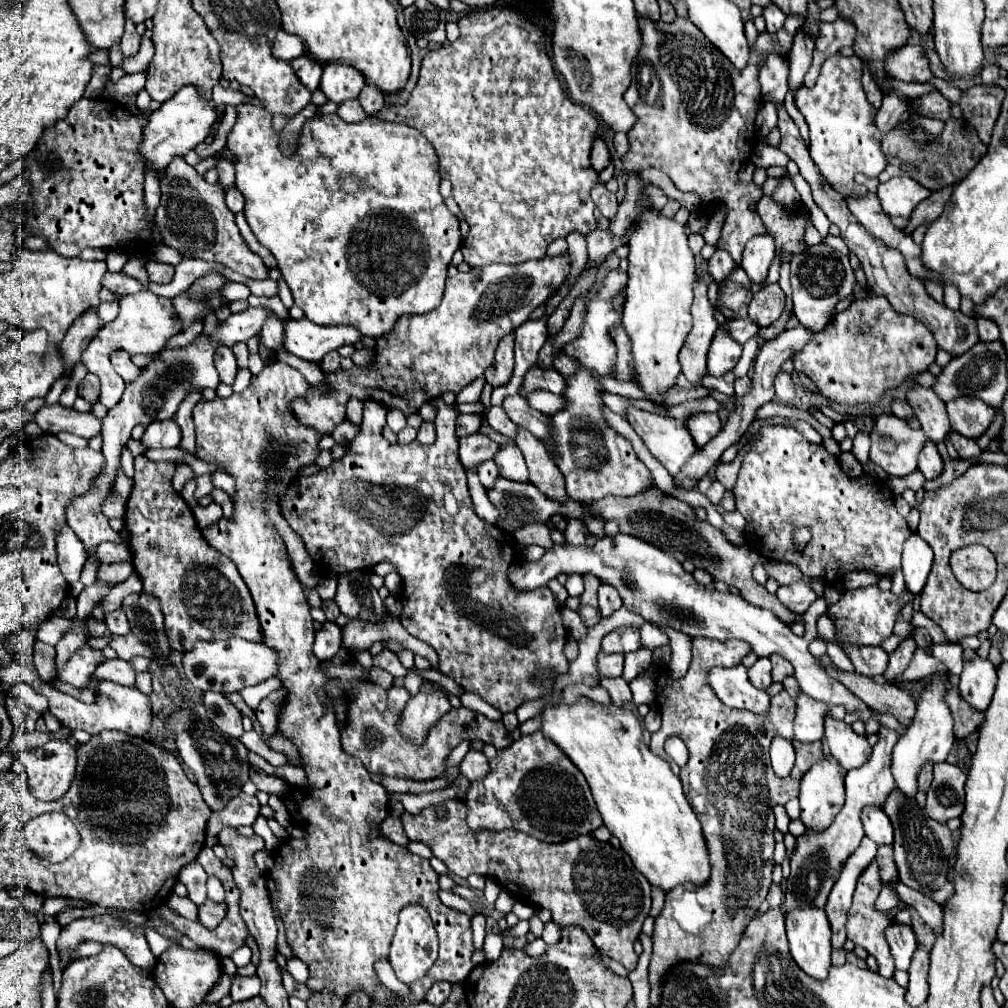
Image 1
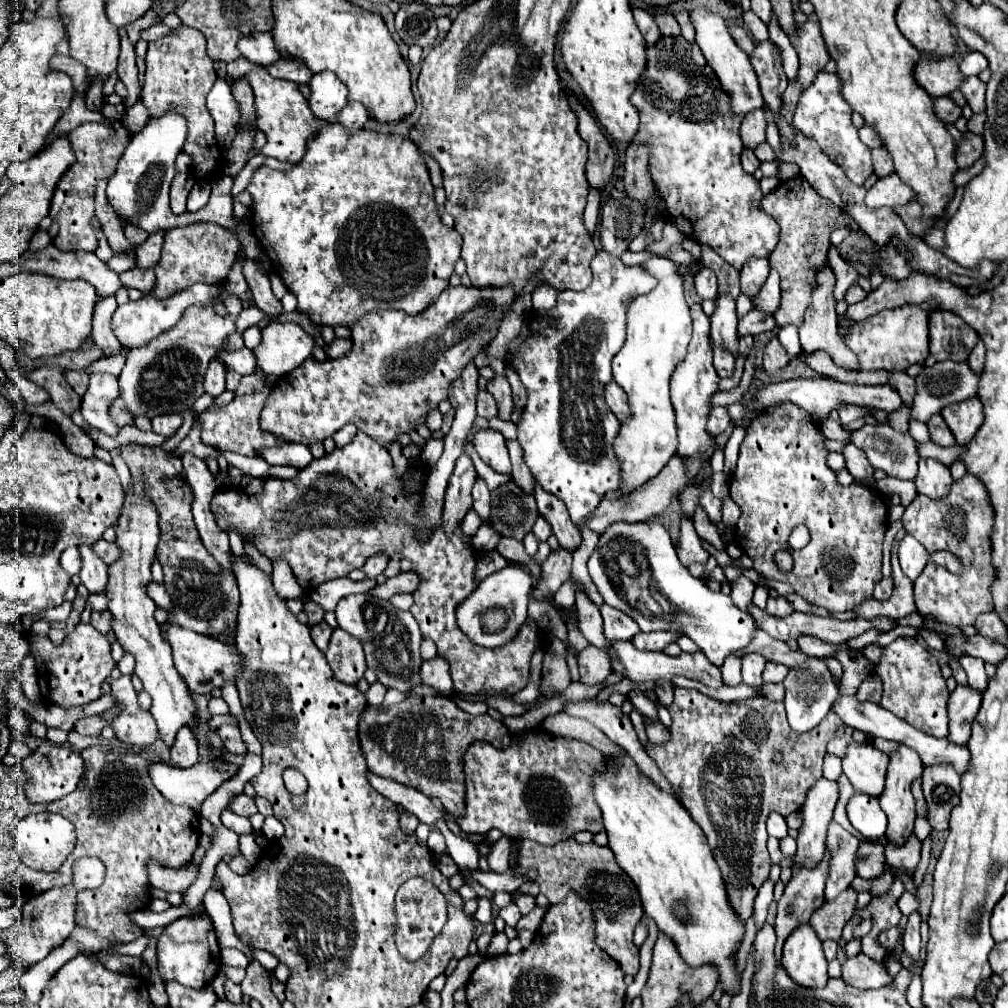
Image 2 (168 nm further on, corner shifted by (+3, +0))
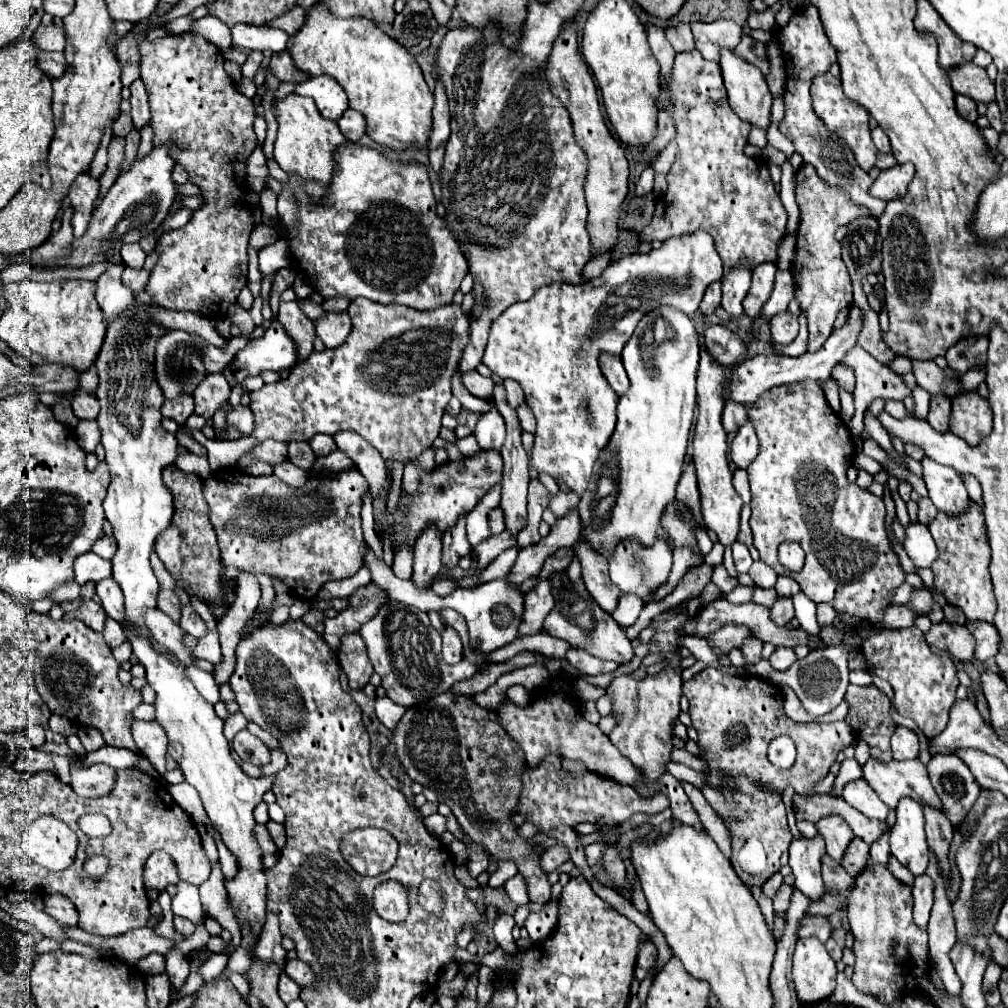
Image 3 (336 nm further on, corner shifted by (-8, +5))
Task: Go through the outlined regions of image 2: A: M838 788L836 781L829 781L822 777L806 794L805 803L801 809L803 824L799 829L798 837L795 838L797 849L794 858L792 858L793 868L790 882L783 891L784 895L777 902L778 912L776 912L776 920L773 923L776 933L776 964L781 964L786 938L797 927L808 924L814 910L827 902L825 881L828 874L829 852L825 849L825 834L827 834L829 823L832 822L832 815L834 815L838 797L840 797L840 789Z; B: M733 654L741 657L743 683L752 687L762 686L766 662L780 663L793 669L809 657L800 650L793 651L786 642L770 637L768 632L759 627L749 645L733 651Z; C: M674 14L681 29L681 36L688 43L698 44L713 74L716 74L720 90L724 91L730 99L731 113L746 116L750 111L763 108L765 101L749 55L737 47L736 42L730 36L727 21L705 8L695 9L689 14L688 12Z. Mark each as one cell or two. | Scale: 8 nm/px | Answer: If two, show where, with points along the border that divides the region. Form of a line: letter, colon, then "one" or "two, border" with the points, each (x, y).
A: two, border (826, 851), (816, 866), (793, 866)
B: two, border (741, 657), (747, 652), (758, 652), (767, 661)
C: two, border (689, 14), (688, 16), (694, 30), (695, 43)

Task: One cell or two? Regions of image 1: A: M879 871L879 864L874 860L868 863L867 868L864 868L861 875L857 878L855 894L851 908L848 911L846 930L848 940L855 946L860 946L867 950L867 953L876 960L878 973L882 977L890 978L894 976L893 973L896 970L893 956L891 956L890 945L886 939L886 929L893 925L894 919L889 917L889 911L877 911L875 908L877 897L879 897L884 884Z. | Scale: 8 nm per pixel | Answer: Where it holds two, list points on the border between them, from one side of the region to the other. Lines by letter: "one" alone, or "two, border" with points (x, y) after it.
A: one

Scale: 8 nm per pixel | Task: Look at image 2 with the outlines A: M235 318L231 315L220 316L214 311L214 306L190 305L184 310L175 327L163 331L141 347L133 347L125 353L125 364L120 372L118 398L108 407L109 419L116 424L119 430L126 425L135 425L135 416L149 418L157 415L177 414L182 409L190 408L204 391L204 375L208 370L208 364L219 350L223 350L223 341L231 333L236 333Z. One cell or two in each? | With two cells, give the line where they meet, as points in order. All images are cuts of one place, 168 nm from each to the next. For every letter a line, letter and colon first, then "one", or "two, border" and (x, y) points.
A: two, border (120, 392), (124, 407), (134, 416)

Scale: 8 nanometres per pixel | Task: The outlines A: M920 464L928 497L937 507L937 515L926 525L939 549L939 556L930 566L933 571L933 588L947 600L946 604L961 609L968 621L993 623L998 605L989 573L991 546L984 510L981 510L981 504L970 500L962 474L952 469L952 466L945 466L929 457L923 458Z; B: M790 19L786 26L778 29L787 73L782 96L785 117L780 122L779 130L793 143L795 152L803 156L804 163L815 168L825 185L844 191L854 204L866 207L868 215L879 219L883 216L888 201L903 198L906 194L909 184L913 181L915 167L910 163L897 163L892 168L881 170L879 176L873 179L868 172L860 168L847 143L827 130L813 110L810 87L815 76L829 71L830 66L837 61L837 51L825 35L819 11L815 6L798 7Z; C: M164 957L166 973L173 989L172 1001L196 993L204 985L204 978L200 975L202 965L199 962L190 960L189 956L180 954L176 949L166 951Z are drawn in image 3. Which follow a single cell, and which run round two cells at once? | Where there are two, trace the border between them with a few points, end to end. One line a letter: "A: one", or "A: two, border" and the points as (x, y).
A: two, border (970, 500), (965, 511), (956, 516), (951, 516), (942, 510), (937, 511)
B: two, border (874, 179), (868, 191), (874, 197), (887, 201)
C: two, border (190, 960), (189, 973), (185, 983), (178, 989), (173, 990)

